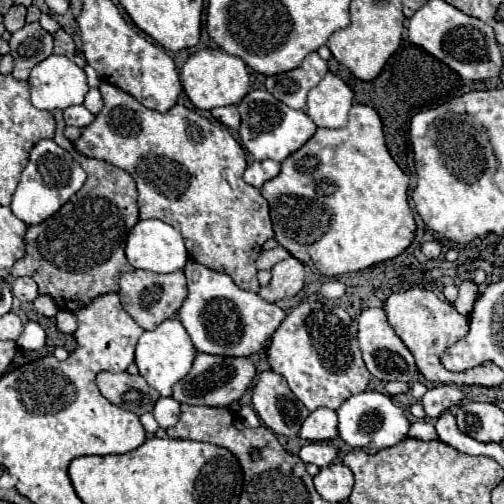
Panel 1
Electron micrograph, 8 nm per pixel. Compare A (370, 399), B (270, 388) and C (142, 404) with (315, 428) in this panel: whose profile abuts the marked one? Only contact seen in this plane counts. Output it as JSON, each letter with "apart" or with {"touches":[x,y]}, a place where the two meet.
{"A":{"touches":[337,423]},"B":{"touches":[302,422]},"C":"apart"}

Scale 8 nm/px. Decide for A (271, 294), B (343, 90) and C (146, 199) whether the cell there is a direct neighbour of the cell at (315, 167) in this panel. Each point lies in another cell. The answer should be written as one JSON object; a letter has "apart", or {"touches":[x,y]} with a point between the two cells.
{"A":{"touches":[299,260]},"B":{"touches":[339,127]},"C":{"touches":[269,211]}}

